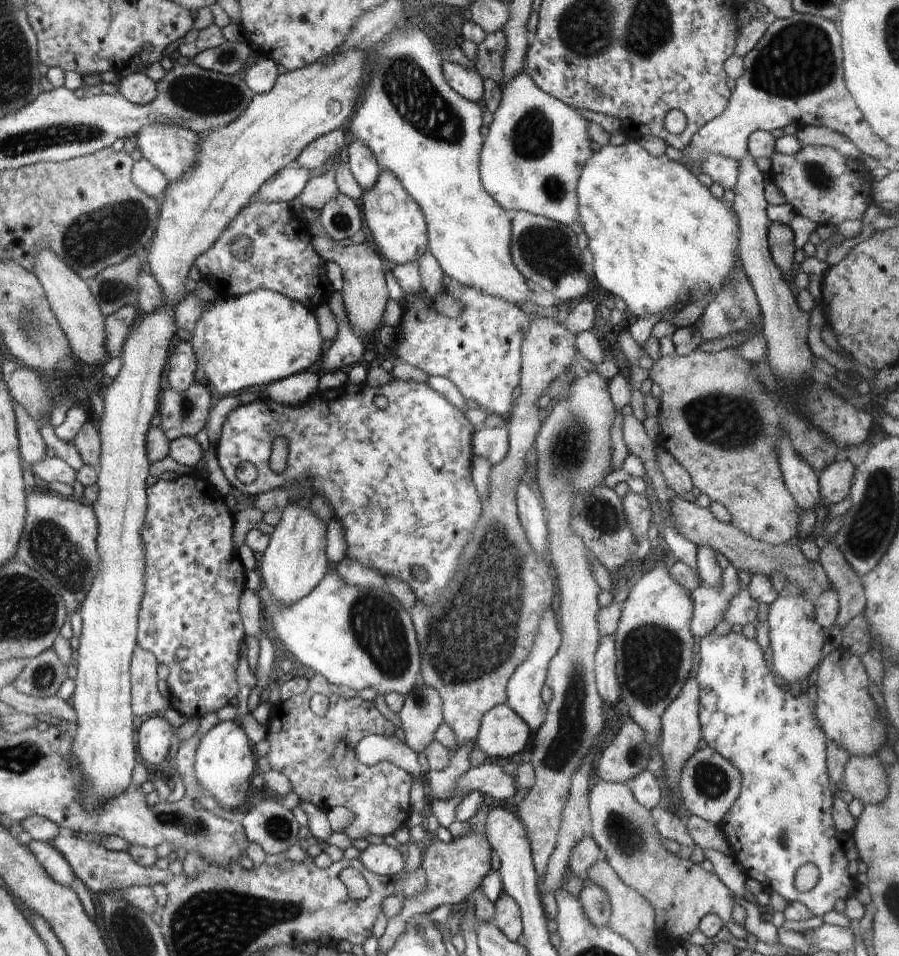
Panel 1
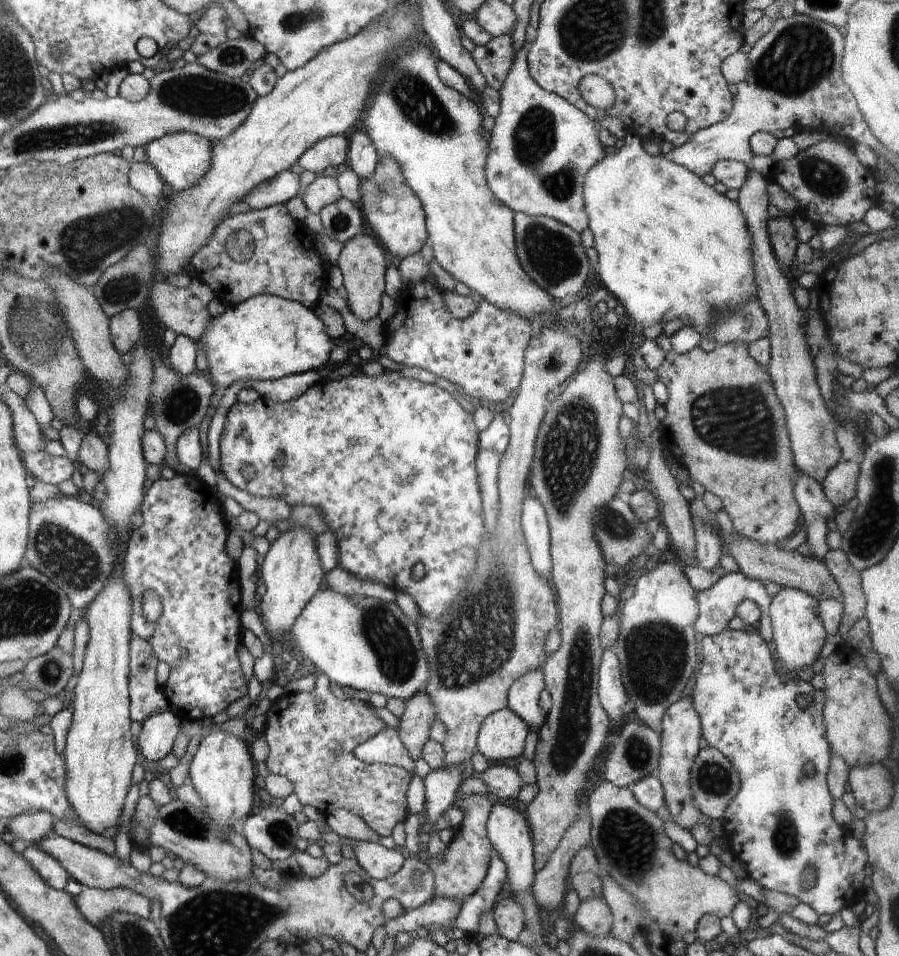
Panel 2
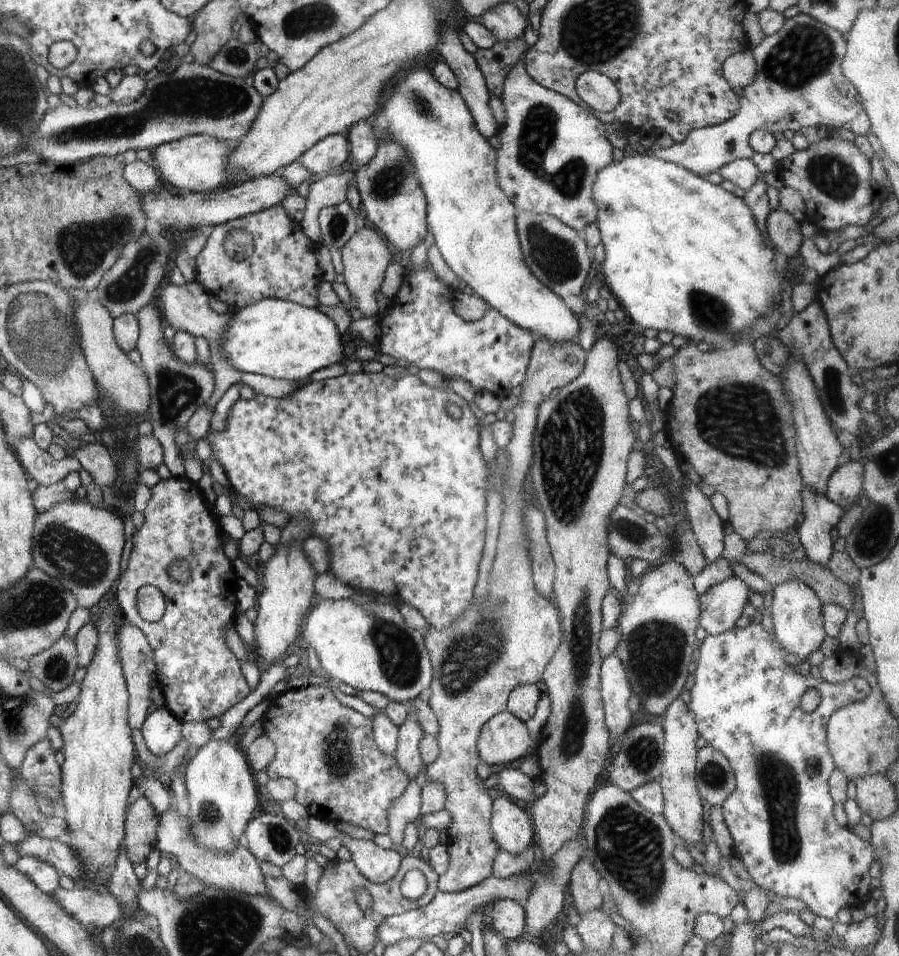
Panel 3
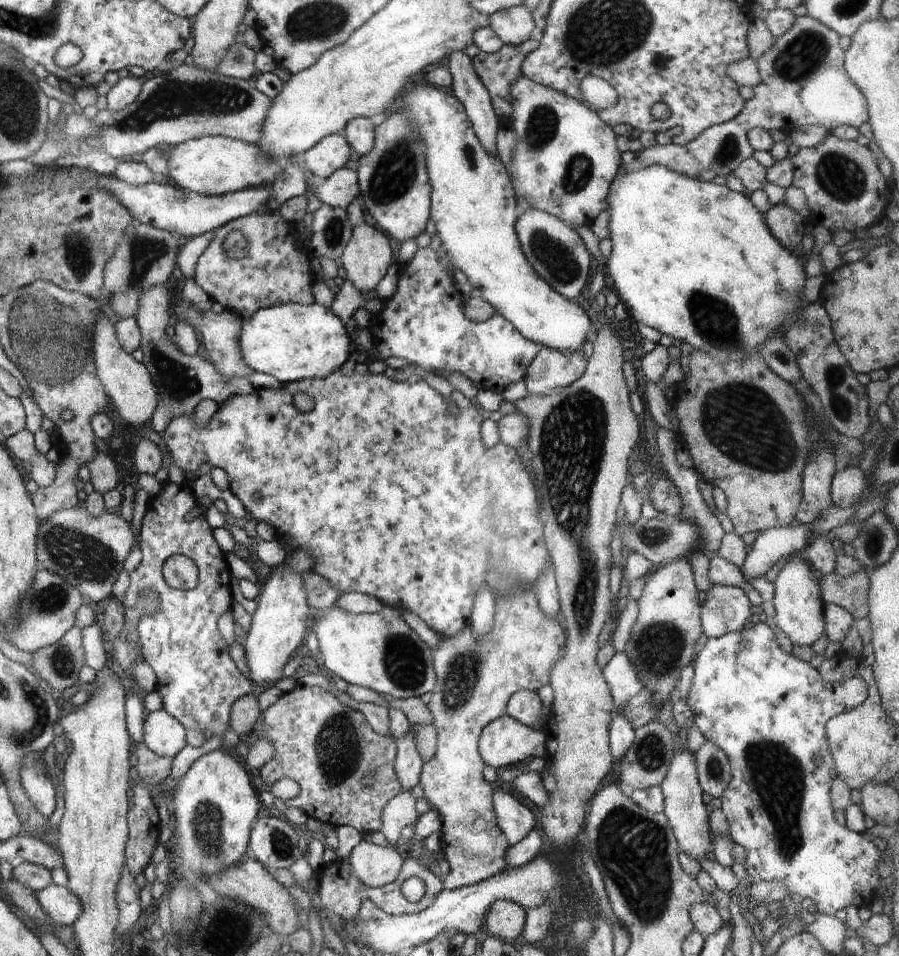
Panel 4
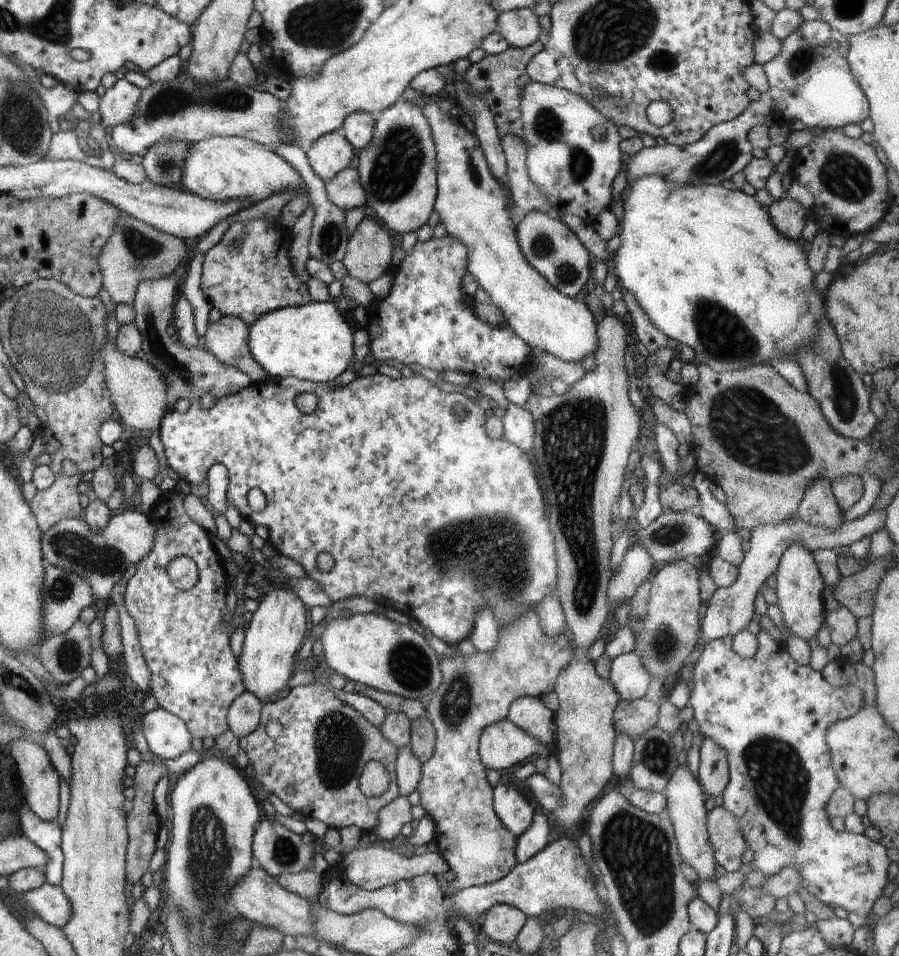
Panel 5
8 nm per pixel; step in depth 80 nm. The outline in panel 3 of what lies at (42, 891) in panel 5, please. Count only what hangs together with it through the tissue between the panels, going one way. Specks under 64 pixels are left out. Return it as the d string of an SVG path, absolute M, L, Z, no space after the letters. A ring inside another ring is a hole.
M76 886L71 890L58 887L50 896L68 916L73 916L81 925L92 929L105 929L123 913L123 909L108 890L100 894Z

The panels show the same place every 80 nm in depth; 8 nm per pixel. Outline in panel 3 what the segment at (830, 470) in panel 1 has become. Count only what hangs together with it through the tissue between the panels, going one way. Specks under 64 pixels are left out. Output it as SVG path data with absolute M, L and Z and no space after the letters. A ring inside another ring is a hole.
M850 461L839 466L828 479L825 496L845 511L857 504L857 498L863 494L863 466L858 461Z

